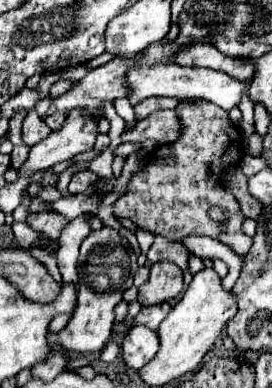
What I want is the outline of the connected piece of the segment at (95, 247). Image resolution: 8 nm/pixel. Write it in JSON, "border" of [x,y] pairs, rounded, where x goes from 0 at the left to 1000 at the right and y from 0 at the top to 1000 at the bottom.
{"border":[[[390,582],[360,598],[338,598],[294,634],[287,665],[287,789],[257,820],[257,830],[206,861],[176,866],[195,892],[221,887],[250,907],[316,912],[368,907],[404,876],[412,830],[419,830],[419,789],[449,778],[456,747],[485,742],[493,706],[507,696],[500,655],[478,639],[471,619],[449,613],[419,588]]]}

